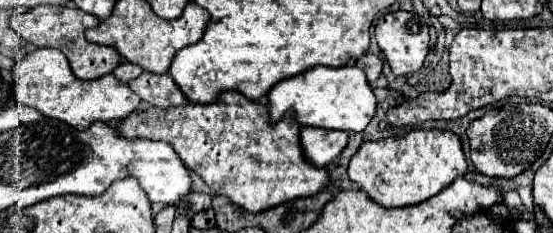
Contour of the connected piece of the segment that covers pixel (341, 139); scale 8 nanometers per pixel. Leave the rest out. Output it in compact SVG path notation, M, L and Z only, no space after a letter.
M303 126L301 128L301 146L311 164L327 166L347 146L347 132Z

